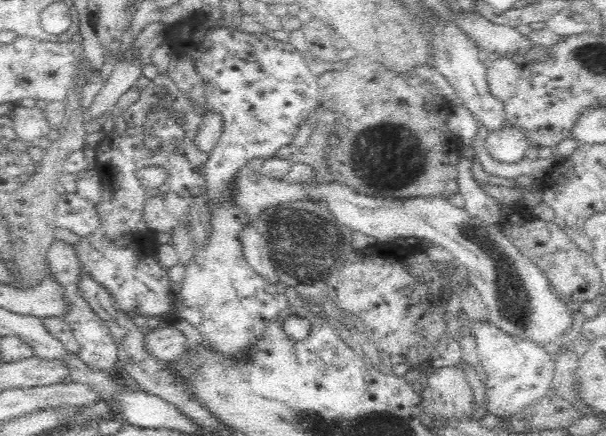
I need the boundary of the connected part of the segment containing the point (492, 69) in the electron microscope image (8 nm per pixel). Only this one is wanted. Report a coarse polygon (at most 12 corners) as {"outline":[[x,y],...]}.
{"outline":[[511,56],[487,64],[487,82],[505,100],[520,78],[521,67]]}

